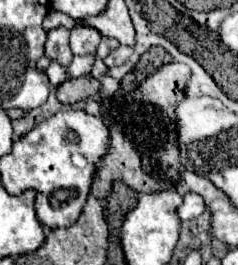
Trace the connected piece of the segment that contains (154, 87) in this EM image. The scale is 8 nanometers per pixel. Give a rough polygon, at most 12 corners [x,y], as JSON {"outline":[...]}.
{"outline":[[165,64],[103,102],[109,154],[91,194],[181,180],[175,106],[191,68]]}

